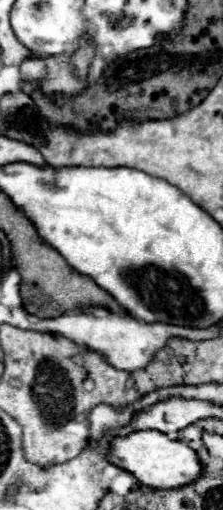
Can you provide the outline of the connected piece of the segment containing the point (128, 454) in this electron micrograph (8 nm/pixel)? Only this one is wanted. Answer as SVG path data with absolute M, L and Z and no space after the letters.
M136 431L128 437L116 437L112 441L112 453L108 461L118 465L120 469L130 471L144 487L152 489L178 489L194 483L198 475L202 475L202 463L198 463L198 455L180 439L170 439L160 431Z

